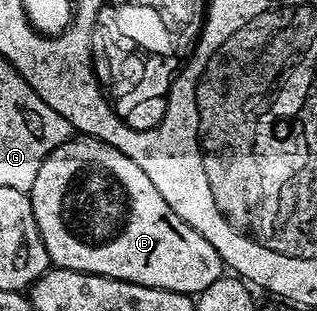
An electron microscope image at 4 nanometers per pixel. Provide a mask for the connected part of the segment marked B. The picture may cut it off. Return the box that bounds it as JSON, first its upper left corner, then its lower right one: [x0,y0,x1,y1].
[30,135,226,294]

